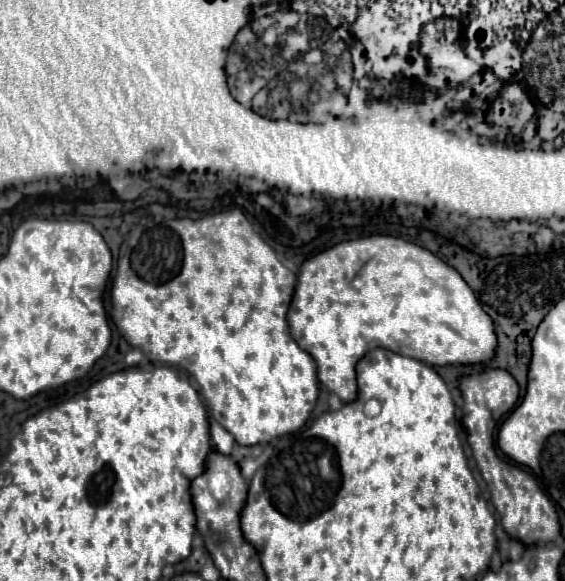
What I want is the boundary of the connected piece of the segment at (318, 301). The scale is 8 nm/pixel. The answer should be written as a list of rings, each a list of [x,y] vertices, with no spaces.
[[[371,236],[341,242],[307,260],[301,266],[287,320],[295,342],[317,362],[321,384],[345,404],[355,402],[359,396],[355,374],[357,362],[375,348],[387,348],[431,366],[483,364],[497,352],[495,324],[461,274],[429,250],[395,236]]]

